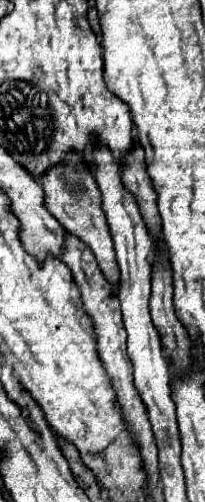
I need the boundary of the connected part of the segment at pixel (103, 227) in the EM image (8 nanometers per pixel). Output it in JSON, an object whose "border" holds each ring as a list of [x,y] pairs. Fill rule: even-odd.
{"border":[[[71,152],[67,154],[67,160],[59,166],[53,166],[47,174],[41,176],[41,186],[45,190],[45,204],[51,210],[51,214],[65,226],[65,230],[73,236],[77,236],[81,242],[85,242],[87,248],[97,258],[97,264],[103,272],[103,276],[117,286],[119,284],[119,266],[115,260],[115,250],[113,250],[113,238],[109,234],[107,218],[101,210],[101,192],[97,188],[97,182],[89,170],[89,166],[81,160],[79,154]]]}

